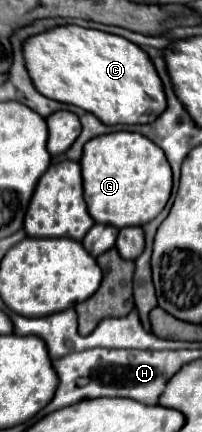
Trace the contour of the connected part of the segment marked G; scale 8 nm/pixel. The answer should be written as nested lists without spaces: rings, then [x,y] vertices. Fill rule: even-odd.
[[[120,131],[90,139],[80,167],[88,213],[96,223],[116,229],[146,225],[164,209],[172,193],[172,169],[164,151],[140,133]]]

